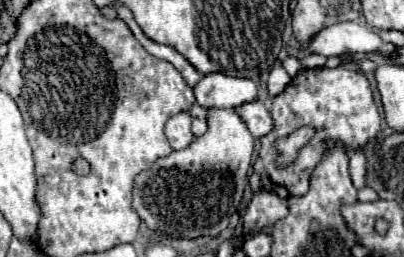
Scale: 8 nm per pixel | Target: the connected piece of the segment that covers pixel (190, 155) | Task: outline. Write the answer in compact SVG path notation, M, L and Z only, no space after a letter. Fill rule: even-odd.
M193 104L189 114L195 118L203 118L207 122L207 132L195 138L185 150L171 152L169 156L159 158L149 170L139 174L133 190L133 208L141 216L141 220L145 220L151 230L165 232L171 238L217 236L227 228L229 218L241 204L247 174L251 168L251 156L255 150L255 138L235 108L203 108L199 104Z

